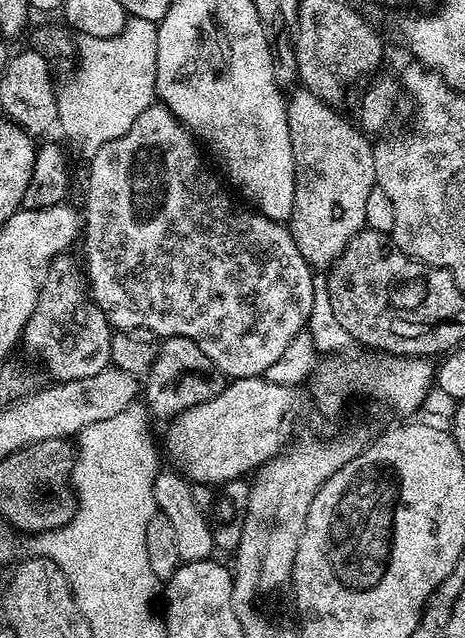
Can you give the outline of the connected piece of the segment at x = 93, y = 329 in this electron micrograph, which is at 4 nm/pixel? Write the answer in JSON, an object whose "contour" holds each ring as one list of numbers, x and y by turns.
{"contour":[[63,253,46,266,46,275,42,279,42,288,38,294,38,304,28,317,26,328,22,331,21,346,26,346,26,351,34,359,39,359,46,366,46,371,51,380,59,383,80,381,80,377,96,377,105,367,111,366,110,354,112,341,110,336,112,328,106,320,106,312,99,307,97,302,86,292,86,283,82,280,82,271,73,259,73,254]]}

